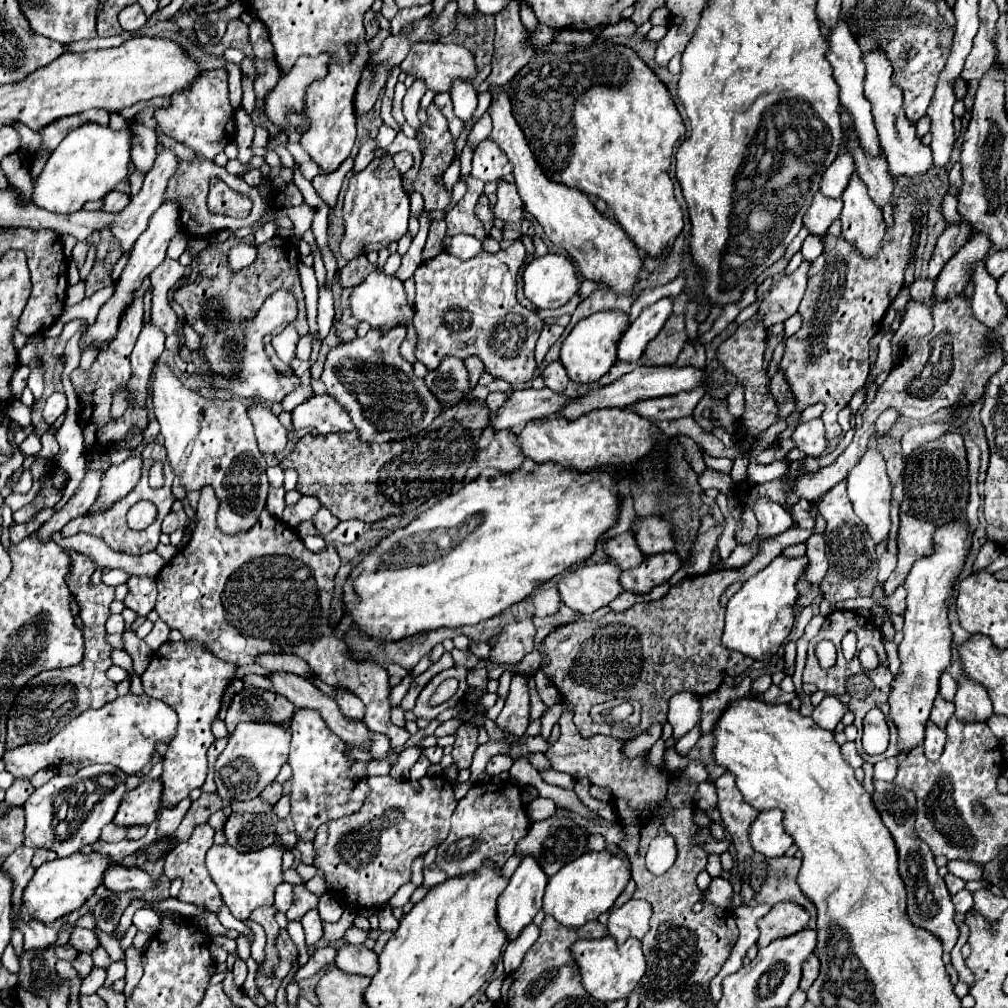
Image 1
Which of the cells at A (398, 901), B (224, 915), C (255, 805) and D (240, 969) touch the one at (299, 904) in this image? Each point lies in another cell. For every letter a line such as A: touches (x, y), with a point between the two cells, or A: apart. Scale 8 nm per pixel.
A: apart
B: apart
C: apart
D: apart

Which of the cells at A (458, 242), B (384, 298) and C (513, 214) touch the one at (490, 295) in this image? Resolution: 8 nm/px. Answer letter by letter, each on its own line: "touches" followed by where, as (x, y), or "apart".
A: touches (462, 259)
B: touches (414, 313)
C: apart

